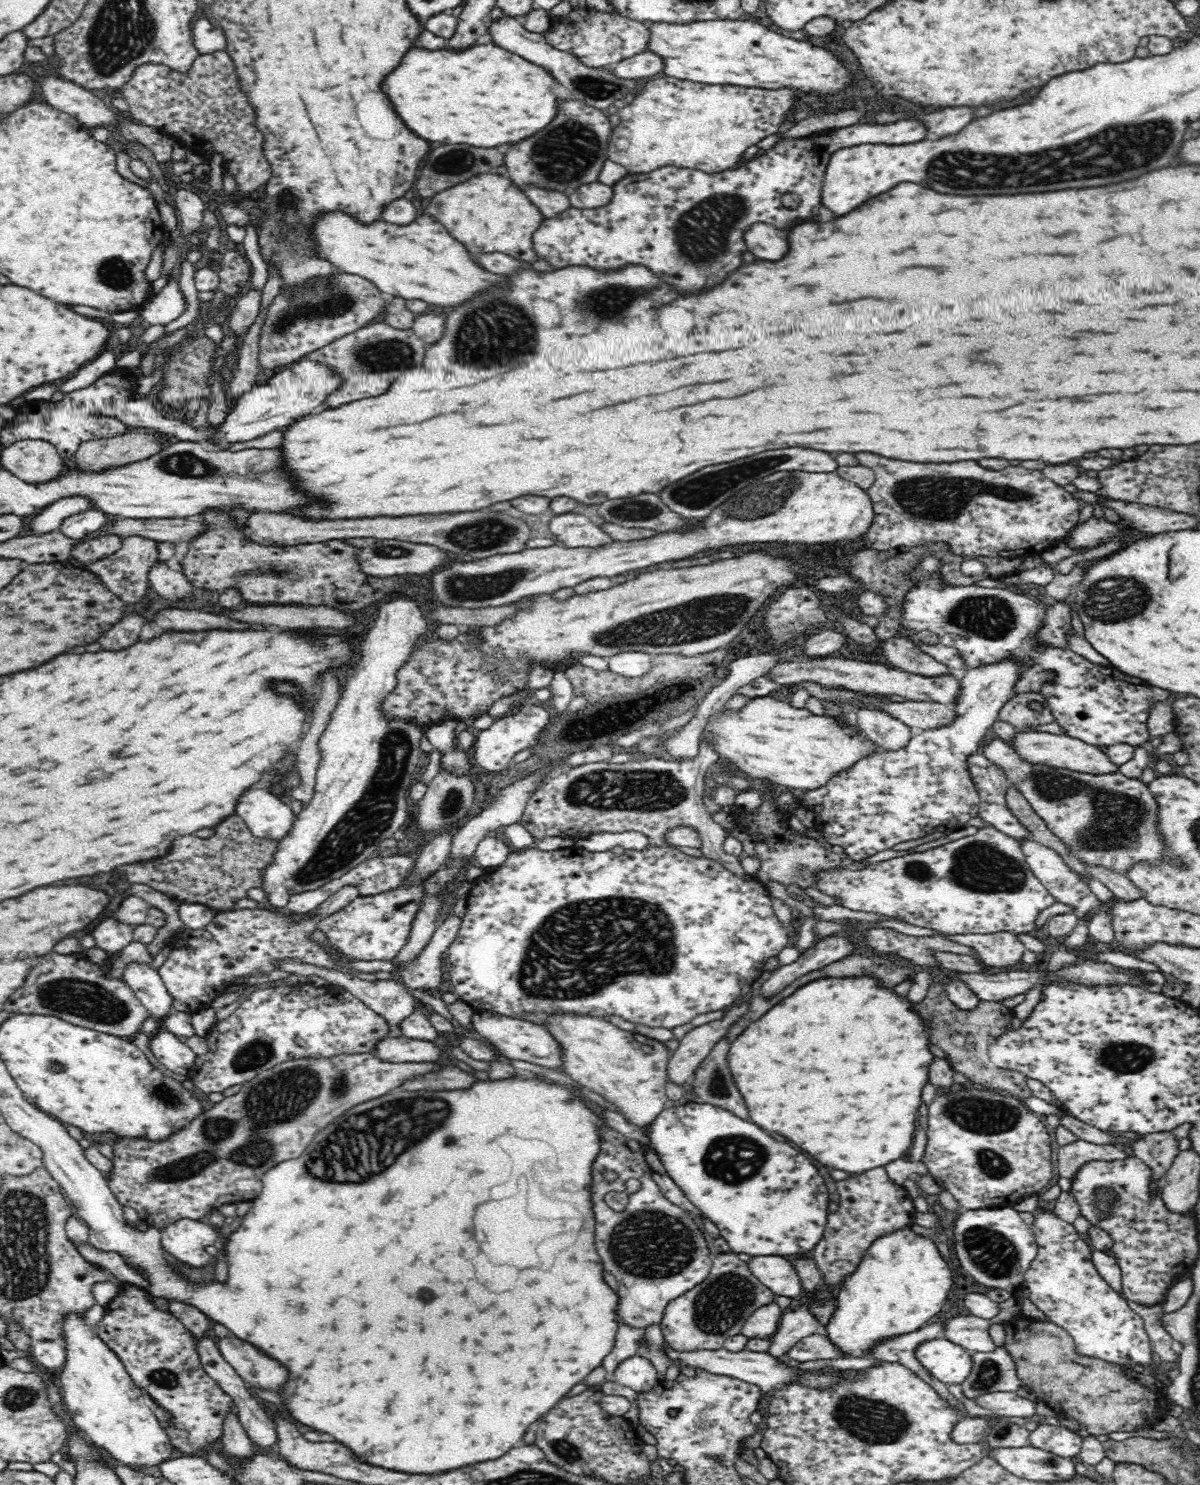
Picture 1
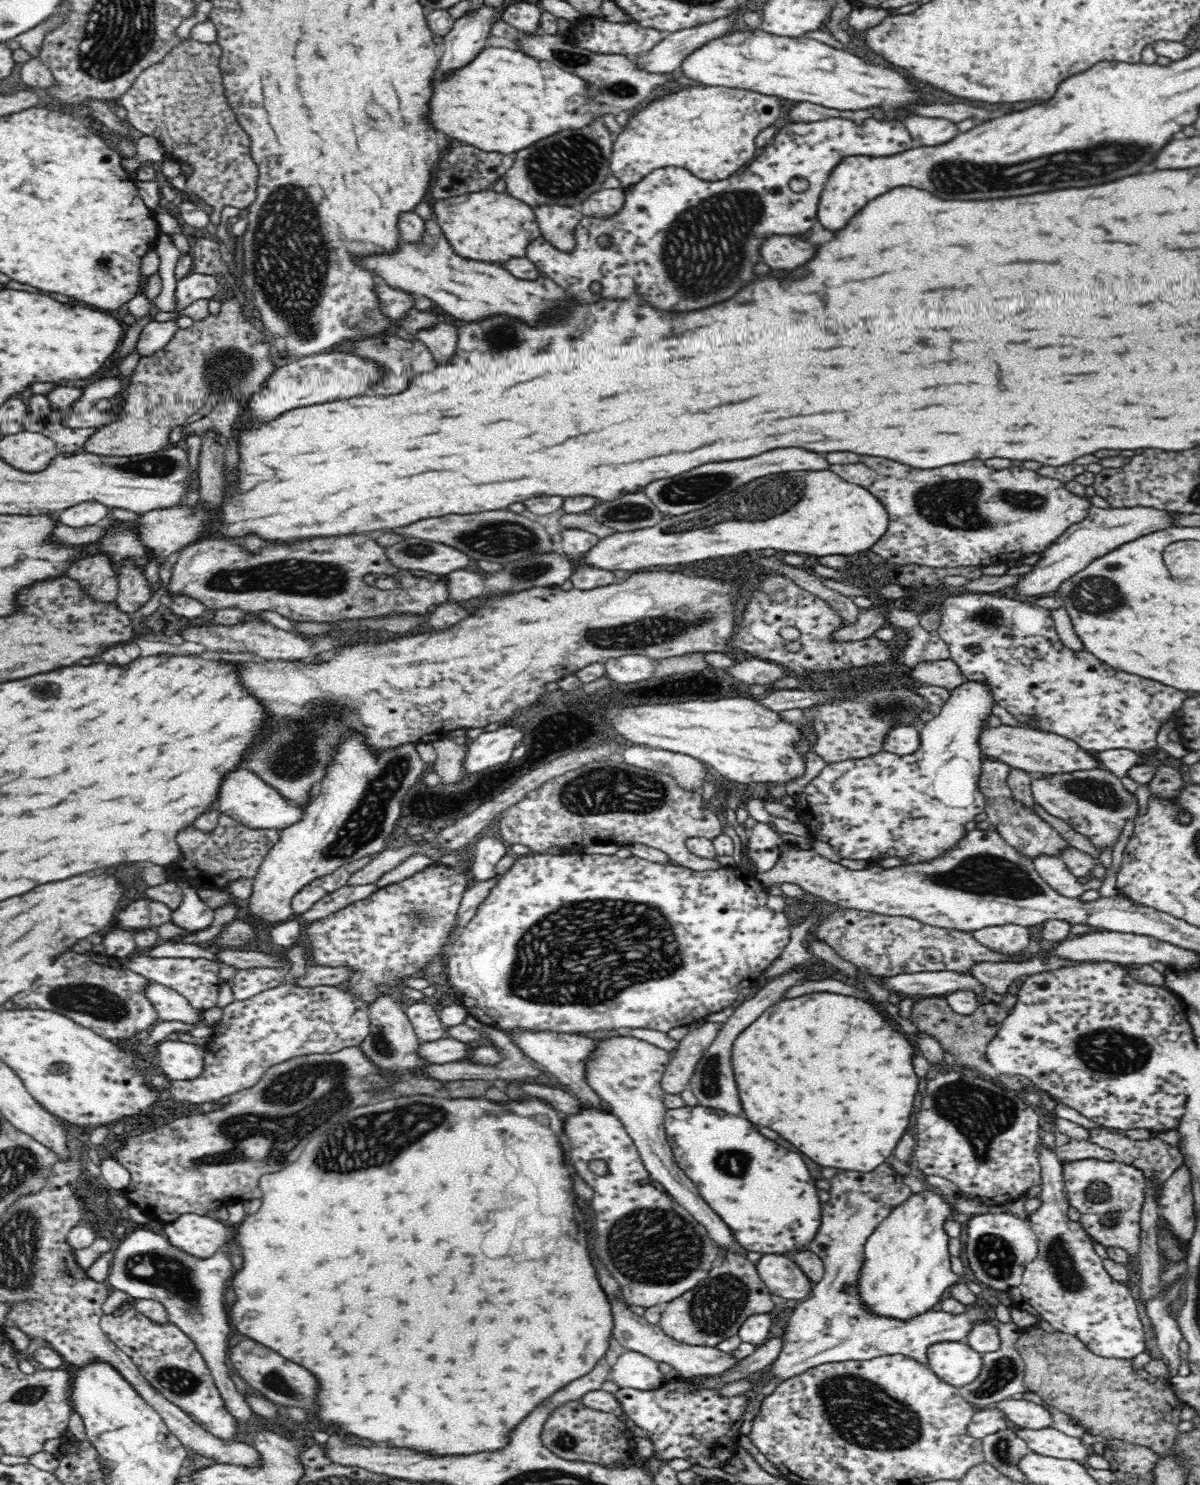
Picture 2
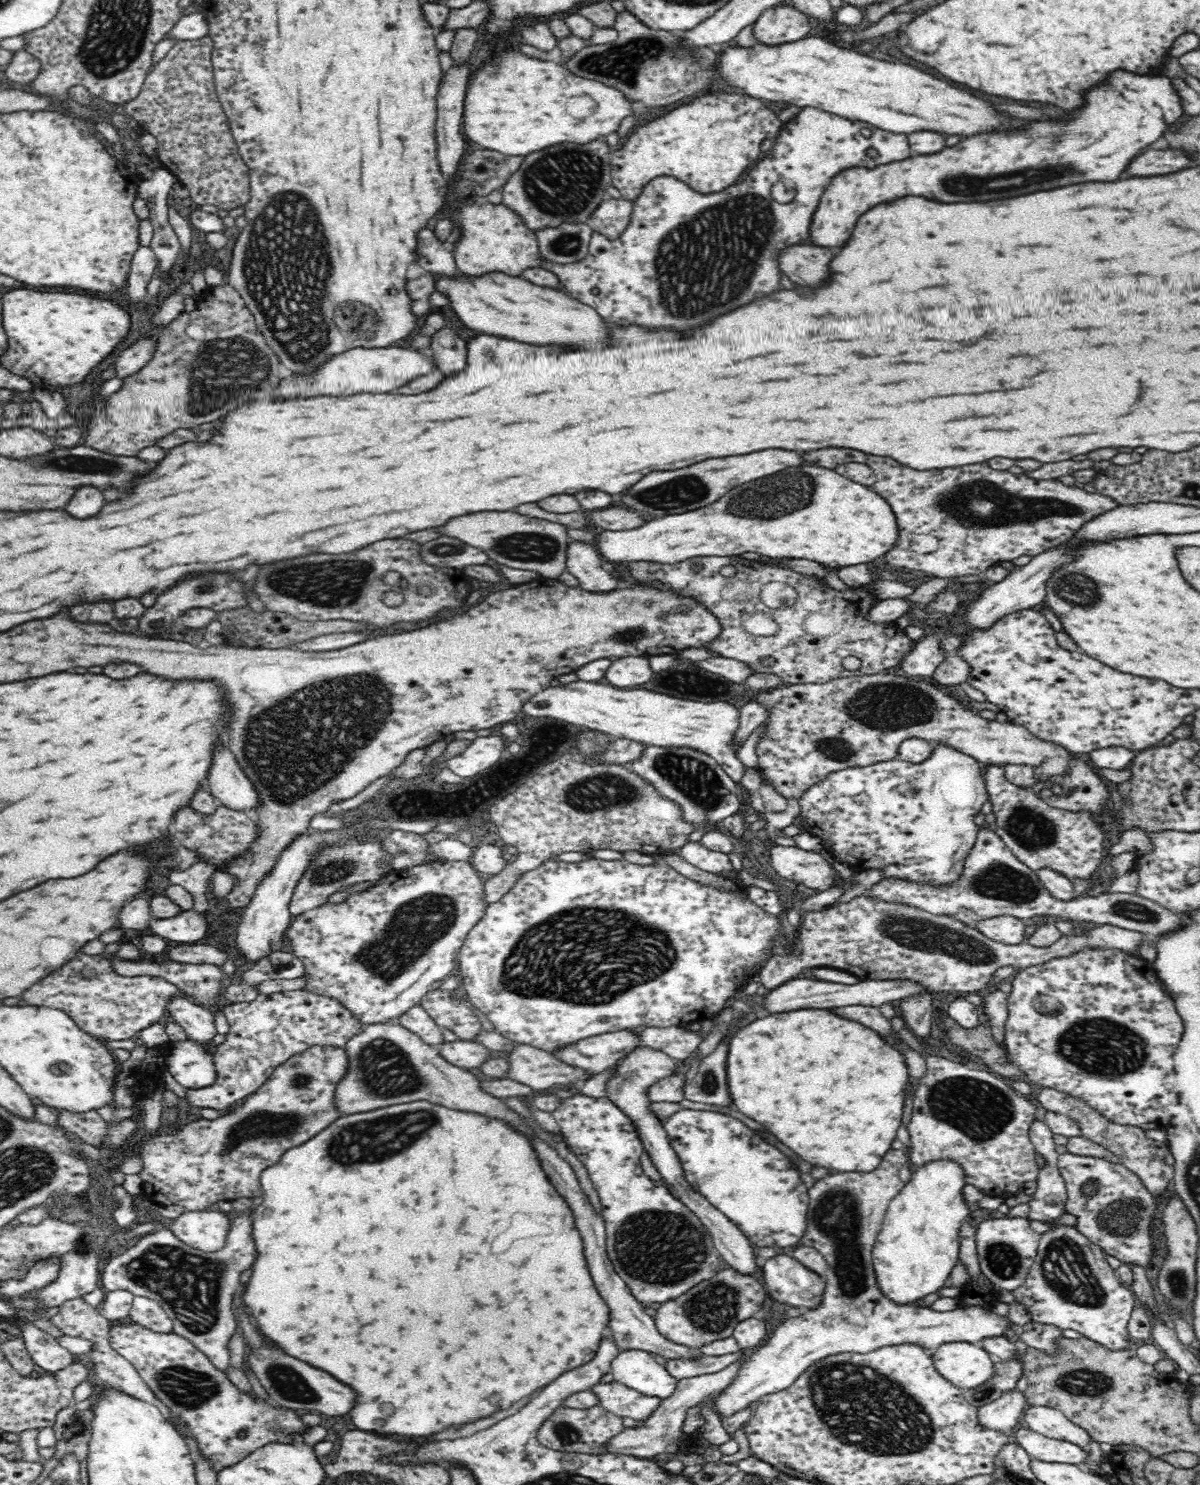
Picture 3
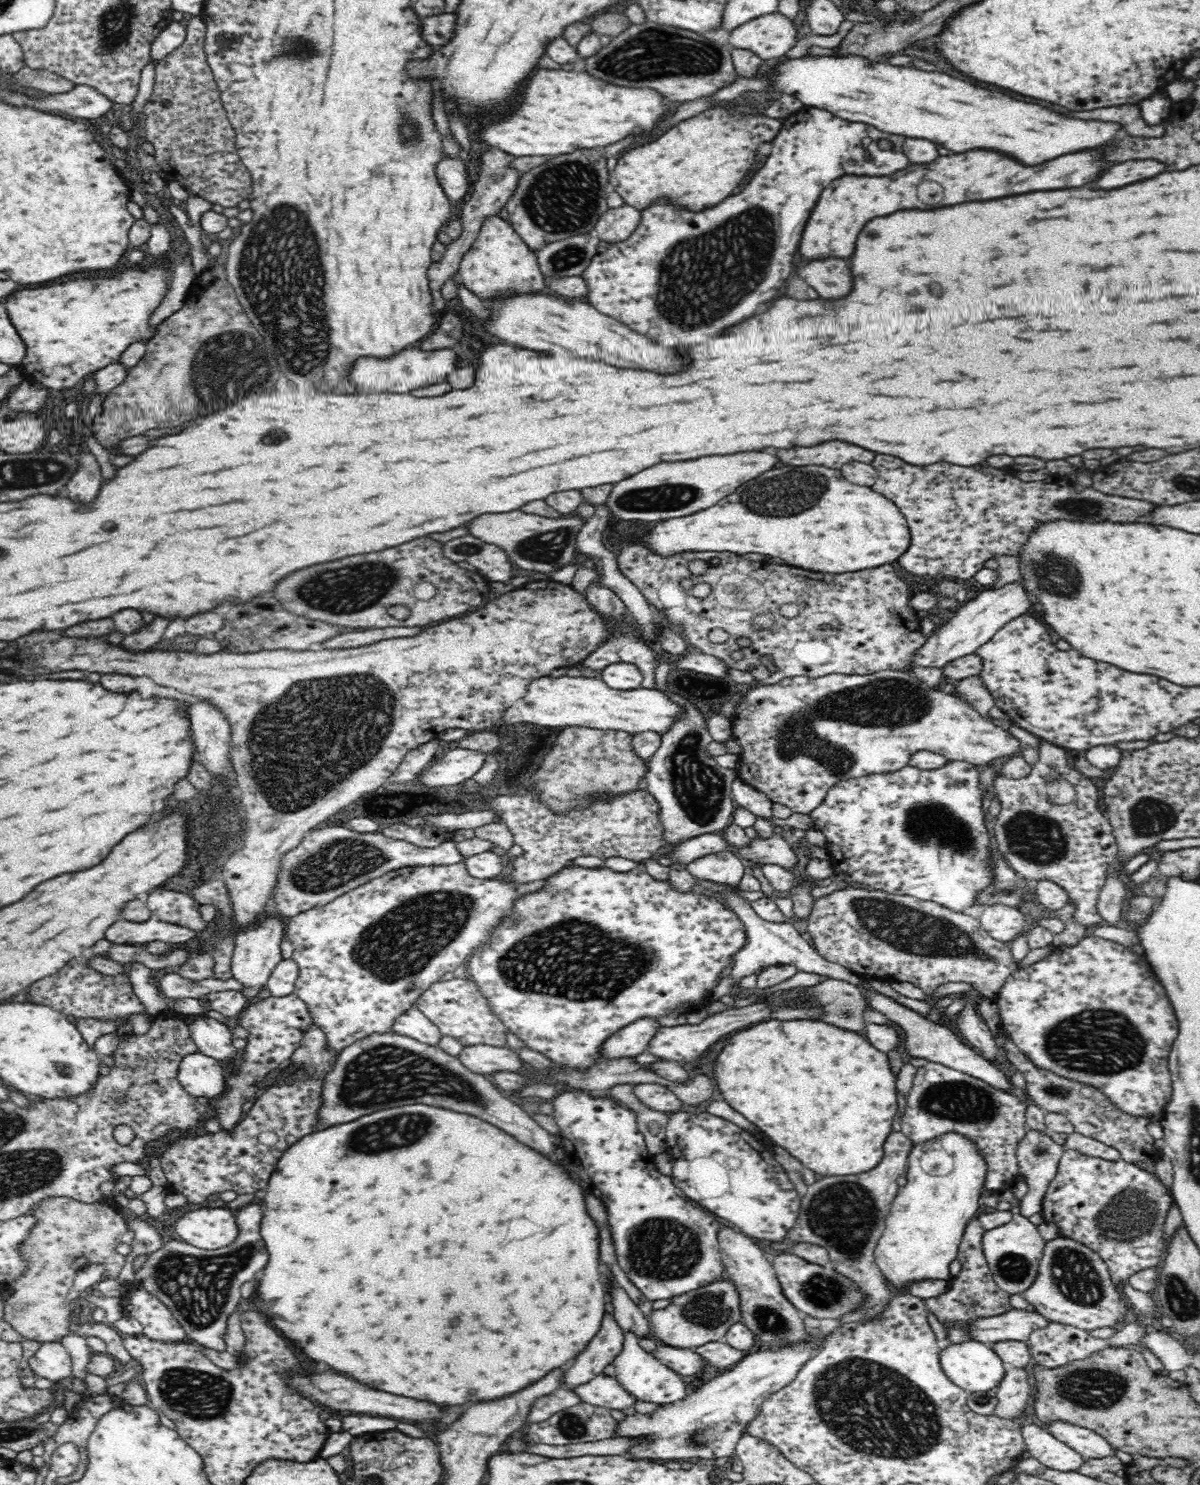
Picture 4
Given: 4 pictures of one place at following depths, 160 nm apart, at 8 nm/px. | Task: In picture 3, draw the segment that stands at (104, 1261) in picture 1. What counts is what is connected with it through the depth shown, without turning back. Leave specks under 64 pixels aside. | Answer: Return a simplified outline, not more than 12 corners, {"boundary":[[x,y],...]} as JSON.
{"boundary":[[250,1211],[216,1252],[167,1227],[106,1264],[102,1290],[158,1300],[227,1376]]}

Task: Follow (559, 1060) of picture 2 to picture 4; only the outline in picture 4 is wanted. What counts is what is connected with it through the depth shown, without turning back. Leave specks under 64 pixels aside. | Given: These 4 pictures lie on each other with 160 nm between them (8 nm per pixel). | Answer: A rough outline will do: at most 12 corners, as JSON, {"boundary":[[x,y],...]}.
{"boundary":[[650,1017],[631,1022],[602,1042],[600,1060],[647,1052],[658,1028]]}

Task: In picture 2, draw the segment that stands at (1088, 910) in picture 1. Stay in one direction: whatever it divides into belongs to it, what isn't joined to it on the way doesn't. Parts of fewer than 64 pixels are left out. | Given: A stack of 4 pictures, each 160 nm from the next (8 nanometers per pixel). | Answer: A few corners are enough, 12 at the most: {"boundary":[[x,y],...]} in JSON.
{"boundary":[[1058,856],[1032,858],[1038,874],[1058,894],[1079,898],[1100,881],[1080,882]]}

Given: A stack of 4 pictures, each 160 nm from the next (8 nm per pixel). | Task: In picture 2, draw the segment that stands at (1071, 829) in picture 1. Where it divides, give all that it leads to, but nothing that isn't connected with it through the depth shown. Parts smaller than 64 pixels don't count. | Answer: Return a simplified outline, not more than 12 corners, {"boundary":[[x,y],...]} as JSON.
{"boundary":[[1099,768],[1031,775],[1036,804],[1112,862],[1113,897],[1140,816],[1139,784]]}

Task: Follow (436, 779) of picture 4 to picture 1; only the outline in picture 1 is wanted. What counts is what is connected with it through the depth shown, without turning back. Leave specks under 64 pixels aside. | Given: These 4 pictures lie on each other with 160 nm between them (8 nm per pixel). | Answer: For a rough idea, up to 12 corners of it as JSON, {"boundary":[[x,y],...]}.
{"boundary":[[543,706],[478,731],[471,752],[476,767],[508,768],[518,751],[538,742],[550,722]]}

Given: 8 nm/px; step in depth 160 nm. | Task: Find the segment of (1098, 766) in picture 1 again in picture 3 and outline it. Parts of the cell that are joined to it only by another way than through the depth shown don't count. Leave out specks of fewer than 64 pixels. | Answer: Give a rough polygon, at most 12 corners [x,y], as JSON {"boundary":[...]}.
{"boundary":[[919,678],[783,684],[758,769],[786,798],[906,738],[1039,768],[1055,742]]}

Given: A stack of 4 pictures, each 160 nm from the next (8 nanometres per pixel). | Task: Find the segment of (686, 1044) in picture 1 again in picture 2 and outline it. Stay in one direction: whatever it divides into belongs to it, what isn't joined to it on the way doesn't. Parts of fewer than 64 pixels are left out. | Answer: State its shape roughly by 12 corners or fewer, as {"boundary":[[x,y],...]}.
{"boundary":[[706,1021],[682,1037],[661,1080],[664,1092],[688,1088],[721,1025]]}

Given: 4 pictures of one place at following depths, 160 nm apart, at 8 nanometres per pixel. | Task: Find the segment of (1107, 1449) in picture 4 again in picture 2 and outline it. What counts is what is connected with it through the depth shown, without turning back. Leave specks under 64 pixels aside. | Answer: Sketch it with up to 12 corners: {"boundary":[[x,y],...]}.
{"boundary":[[1028,1400],[994,1404],[1011,1426],[1038,1430],[1052,1427],[1047,1408]]}

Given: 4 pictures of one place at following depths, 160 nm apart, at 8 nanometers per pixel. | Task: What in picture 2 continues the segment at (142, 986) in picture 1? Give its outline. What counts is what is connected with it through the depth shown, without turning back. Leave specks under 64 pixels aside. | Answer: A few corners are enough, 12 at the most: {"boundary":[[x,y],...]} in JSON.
{"boundary":[[144,984],[160,1021],[194,1024],[203,1010],[169,986]]}

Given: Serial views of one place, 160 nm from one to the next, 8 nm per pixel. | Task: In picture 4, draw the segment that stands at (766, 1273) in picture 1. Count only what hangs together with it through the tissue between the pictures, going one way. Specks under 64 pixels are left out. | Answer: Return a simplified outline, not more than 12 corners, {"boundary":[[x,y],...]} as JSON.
{"boundary":[[777,1252],[784,1297],[803,1316],[842,1318],[862,1293],[832,1266]]}

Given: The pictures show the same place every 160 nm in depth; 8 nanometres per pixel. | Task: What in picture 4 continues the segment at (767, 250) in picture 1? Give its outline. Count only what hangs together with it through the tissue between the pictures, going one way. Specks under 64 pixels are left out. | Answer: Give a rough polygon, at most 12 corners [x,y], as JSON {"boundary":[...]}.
{"boundary":[[844,258],[806,262],[796,272],[822,298],[852,290]]}

